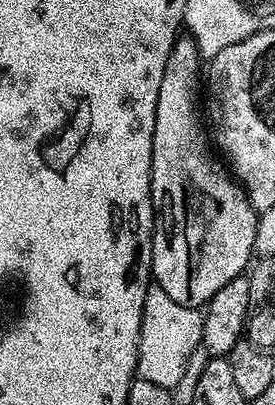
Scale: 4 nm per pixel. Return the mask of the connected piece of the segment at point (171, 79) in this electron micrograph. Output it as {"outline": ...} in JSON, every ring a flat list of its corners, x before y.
{"outline":[[180,37,170,49,166,73,162,73,162,85,158,88,158,109,154,117,152,209,156,213,156,222,152,229,152,279,155,286,170,293,170,297,174,297,178,305,197,309,208,304,214,293,218,293,218,289,226,285,226,281,234,281,239,275,245,274,246,268,254,259,258,218,244,188,210,150,210,139,202,122,202,111,201,108,200,111,196,108,199,99,201,102,202,56,195,39]]}

